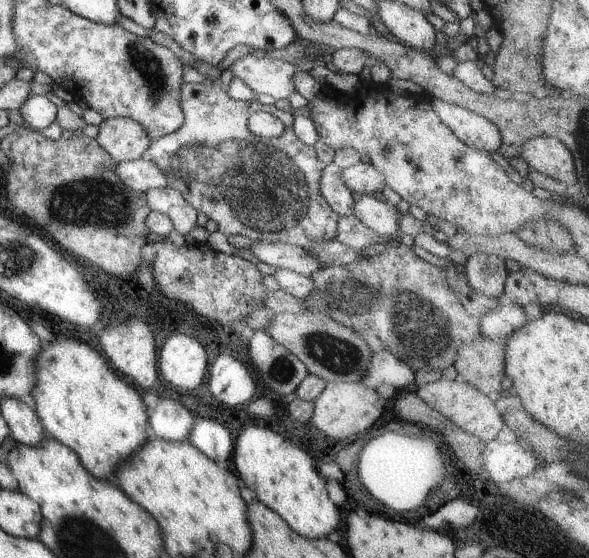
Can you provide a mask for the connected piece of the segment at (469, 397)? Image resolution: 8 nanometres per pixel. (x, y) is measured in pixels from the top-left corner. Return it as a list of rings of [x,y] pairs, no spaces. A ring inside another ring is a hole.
[[[442,377],[437,382],[418,385],[418,388],[416,394],[429,407],[449,418],[458,428],[465,430],[470,435],[477,436],[485,444],[492,444],[496,440],[498,432],[504,426],[505,422],[498,409],[496,409],[495,401],[462,380],[449,380]]]

